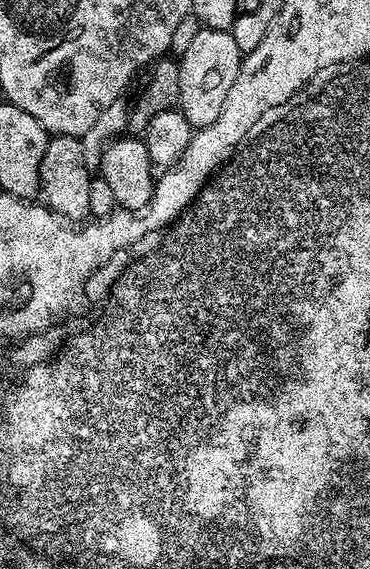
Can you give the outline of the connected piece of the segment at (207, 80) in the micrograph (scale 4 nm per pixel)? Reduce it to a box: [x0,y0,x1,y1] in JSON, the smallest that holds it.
[177,27,241,130]

